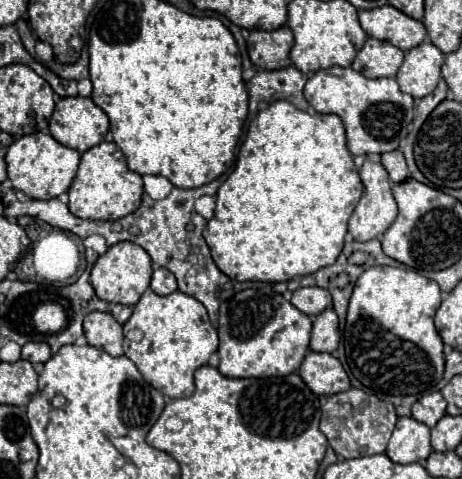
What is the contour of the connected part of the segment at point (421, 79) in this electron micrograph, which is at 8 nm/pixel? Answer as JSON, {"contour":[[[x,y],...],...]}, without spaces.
{"contour":[[[424,42],[406,52],[406,60],[396,74],[396,82],[402,92],[420,100],[434,92],[440,80],[440,68],[444,64],[444,54],[430,42]]]}

